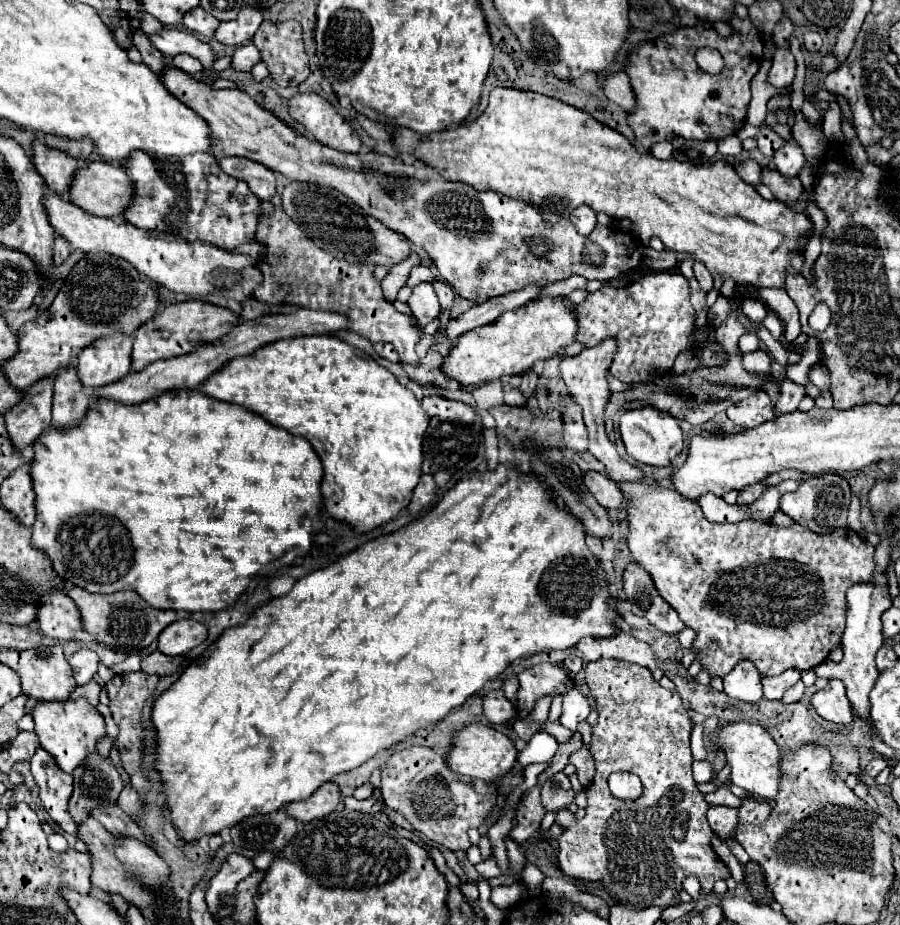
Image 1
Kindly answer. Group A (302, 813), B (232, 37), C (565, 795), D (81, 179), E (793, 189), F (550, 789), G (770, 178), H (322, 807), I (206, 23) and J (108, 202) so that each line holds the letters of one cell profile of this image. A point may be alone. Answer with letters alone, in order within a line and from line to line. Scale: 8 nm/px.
A H
B
C F
D J
E G
I

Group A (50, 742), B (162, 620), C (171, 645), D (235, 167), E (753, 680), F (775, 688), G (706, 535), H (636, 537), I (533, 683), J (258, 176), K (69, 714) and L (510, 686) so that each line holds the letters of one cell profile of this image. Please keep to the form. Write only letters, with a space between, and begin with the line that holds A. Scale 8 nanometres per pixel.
A K
B
C
D J
E
F
G H
I
L

